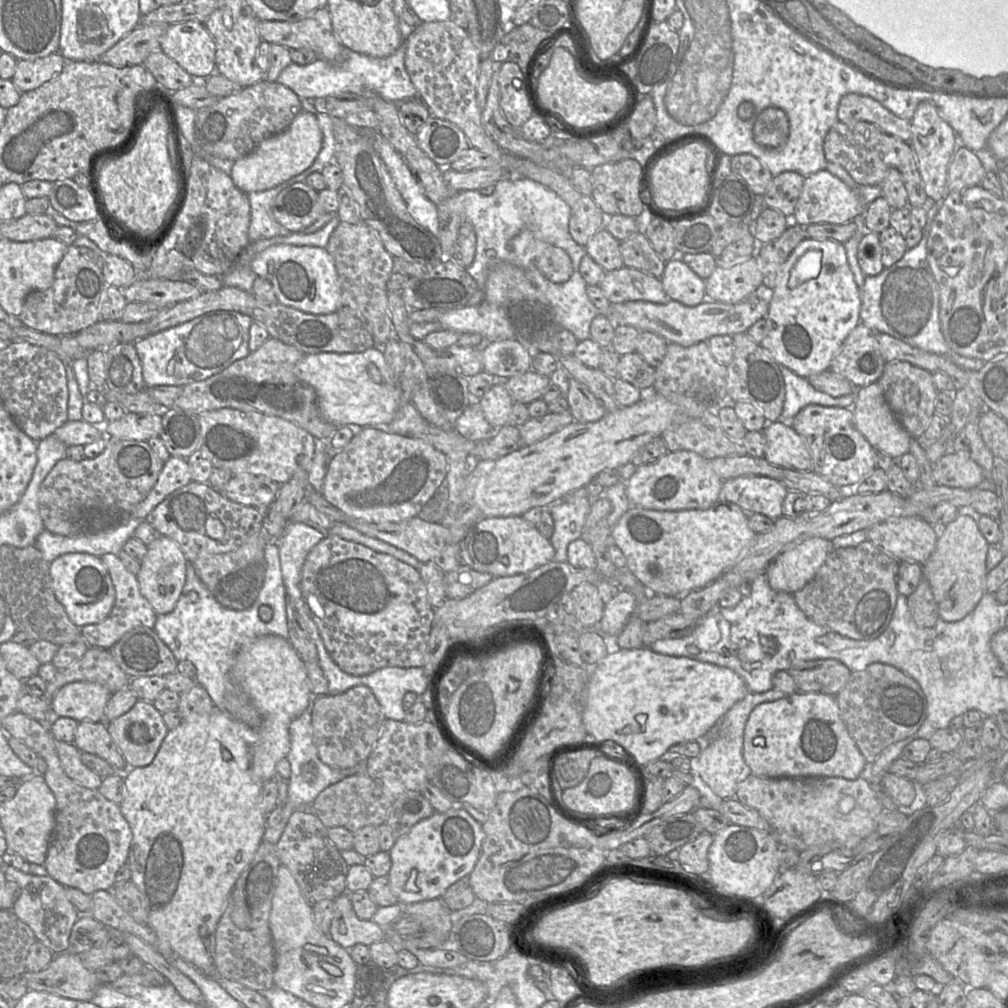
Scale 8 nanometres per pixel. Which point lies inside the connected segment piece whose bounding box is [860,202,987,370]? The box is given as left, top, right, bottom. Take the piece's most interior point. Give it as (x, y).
(902, 301)

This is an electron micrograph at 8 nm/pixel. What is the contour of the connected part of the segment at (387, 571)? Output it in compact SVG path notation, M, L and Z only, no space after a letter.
M326 535L305 558L300 589L339 668L363 676L384 667L424 667L434 608L419 571L392 556Z

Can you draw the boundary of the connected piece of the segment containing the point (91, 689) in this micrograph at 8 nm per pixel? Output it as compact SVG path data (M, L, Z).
M88 681L71 682L61 687L51 702L53 717L69 717L77 722L103 722L111 692Z

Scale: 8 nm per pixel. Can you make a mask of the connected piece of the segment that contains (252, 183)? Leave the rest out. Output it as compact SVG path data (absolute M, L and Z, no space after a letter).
M302 111L283 132L263 140L251 153L235 161L230 177L235 186L249 194L276 187L307 170L323 145L323 134L316 116Z

